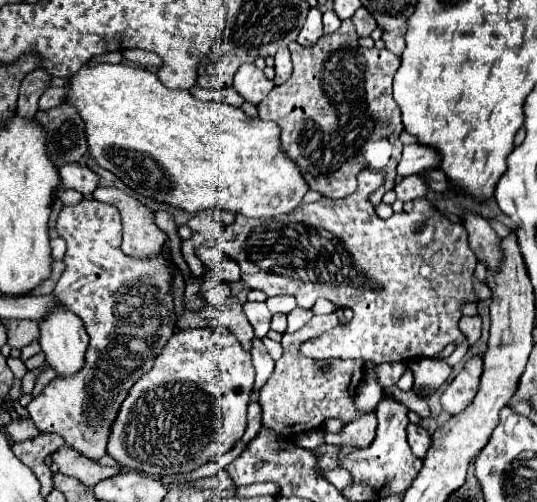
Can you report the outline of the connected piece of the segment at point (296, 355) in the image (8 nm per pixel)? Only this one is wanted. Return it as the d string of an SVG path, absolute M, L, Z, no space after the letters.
M336 313L330 315L314 315L308 325L298 329L296 333L284 333L282 337L282 357L276 361L276 367L260 389L260 405L262 405L262 425L266 429L274 429L278 433L290 431L294 435L322 427L326 419L338 417L342 421L354 421L360 417L354 409L356 389L364 375L364 365L358 359L310 359L300 353L300 345L308 339L314 339L332 327L338 325Z

